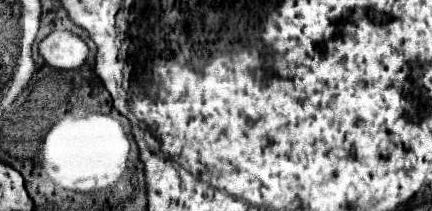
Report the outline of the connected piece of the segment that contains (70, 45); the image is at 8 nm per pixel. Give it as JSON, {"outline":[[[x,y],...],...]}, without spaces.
{"outline":[[[53,31],[39,43],[39,55],[53,69],[77,69],[87,59],[87,45],[69,31]]]}

